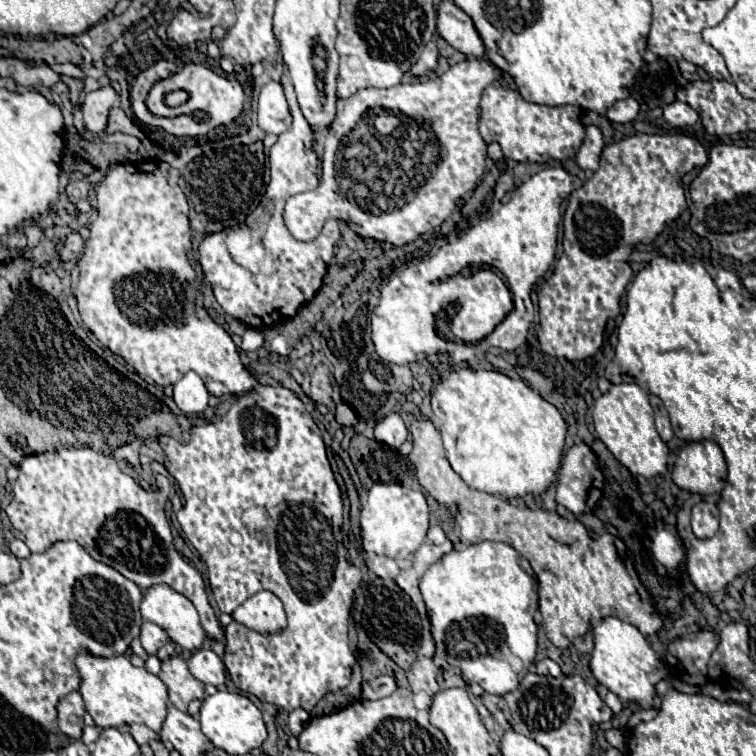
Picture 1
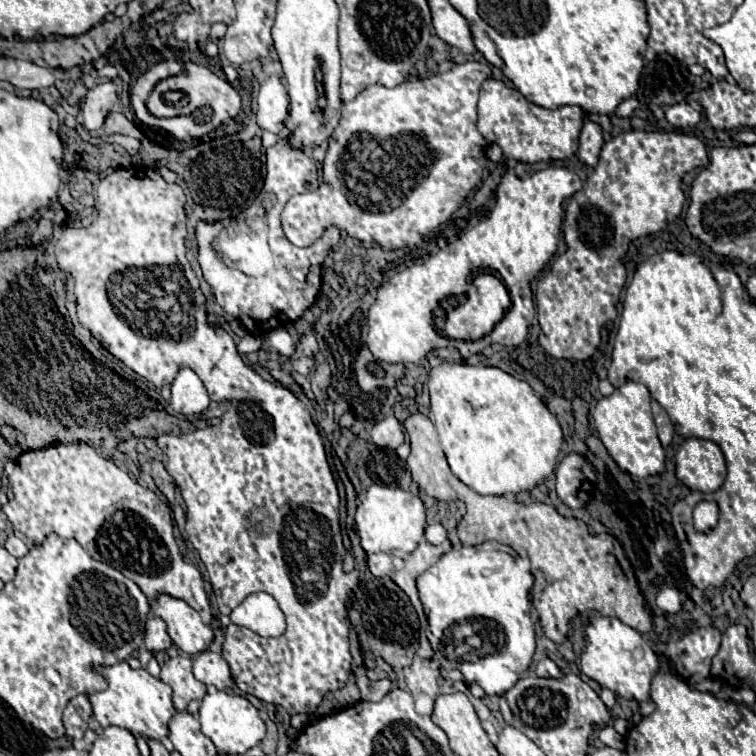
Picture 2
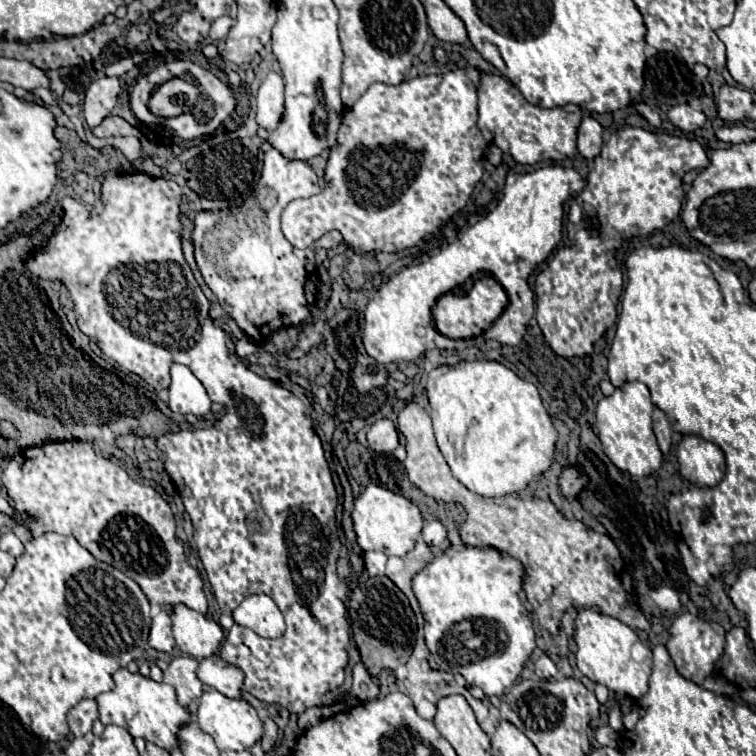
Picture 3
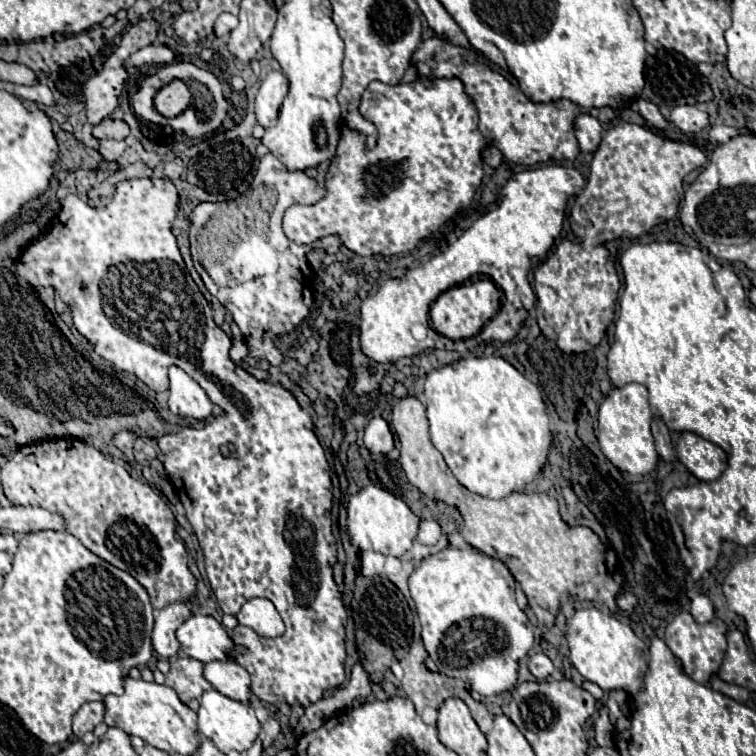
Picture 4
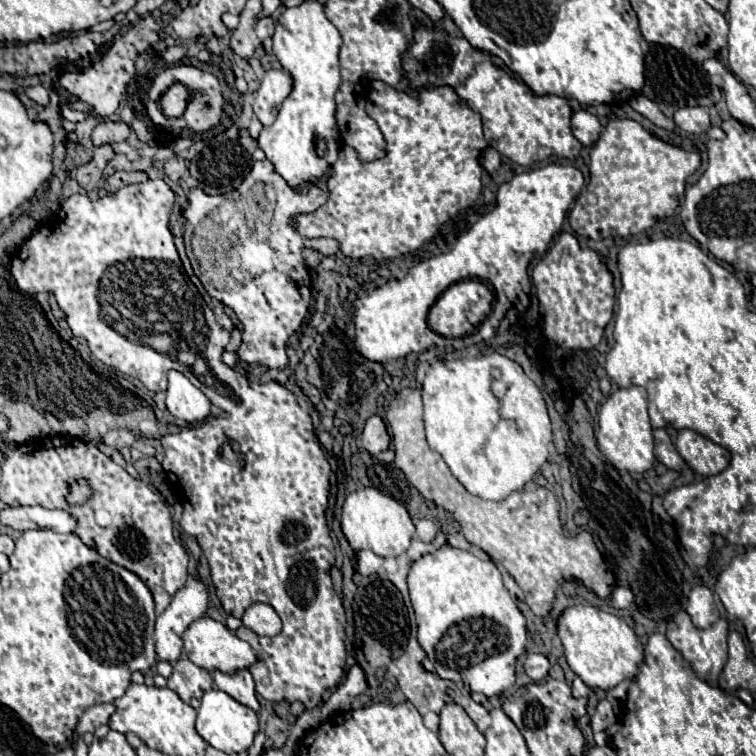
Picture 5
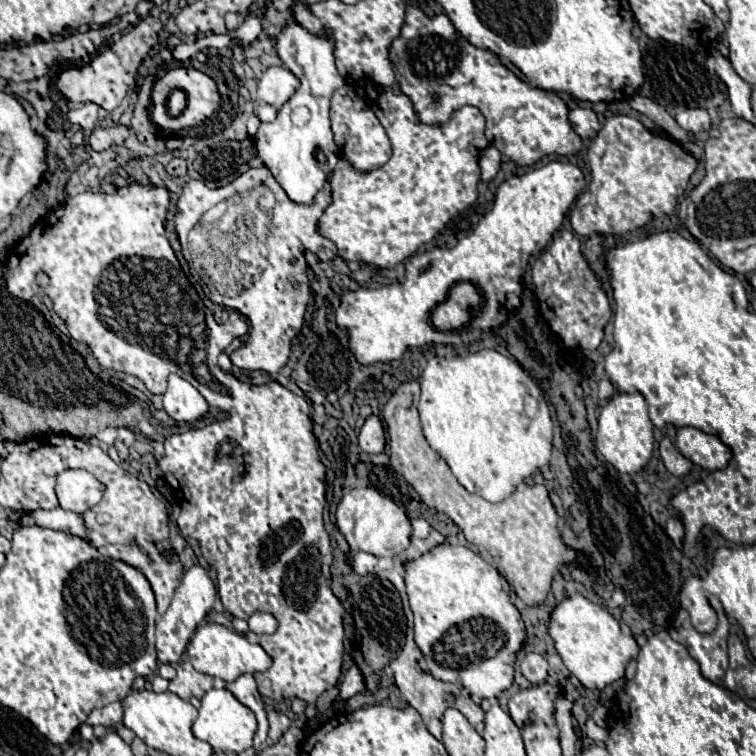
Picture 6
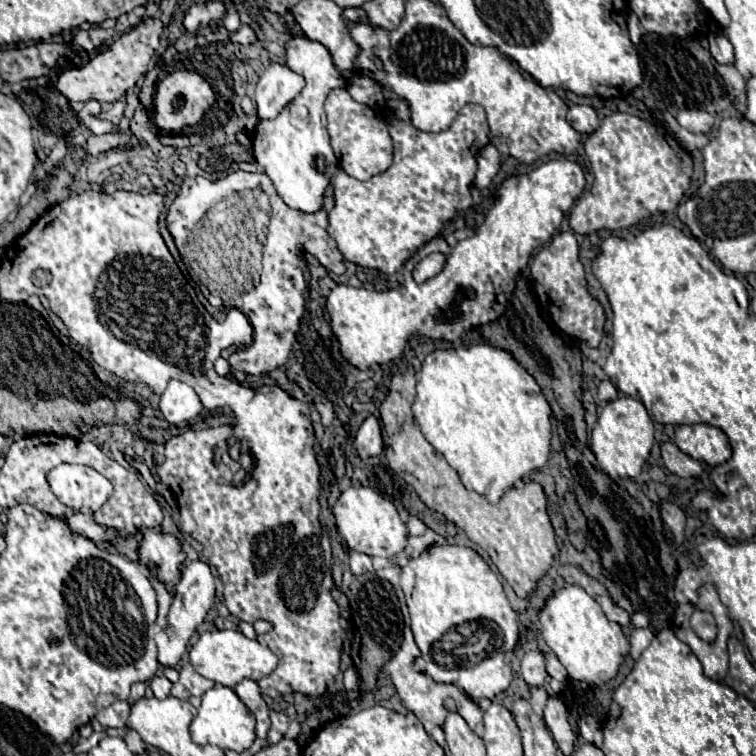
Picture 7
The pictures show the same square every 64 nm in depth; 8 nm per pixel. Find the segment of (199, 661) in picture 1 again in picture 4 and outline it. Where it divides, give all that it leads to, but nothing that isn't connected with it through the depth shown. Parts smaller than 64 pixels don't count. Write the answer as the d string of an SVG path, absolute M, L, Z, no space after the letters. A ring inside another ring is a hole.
M208 662L204 664L204 678L224 696L244 702L250 702L250 676L236 662Z

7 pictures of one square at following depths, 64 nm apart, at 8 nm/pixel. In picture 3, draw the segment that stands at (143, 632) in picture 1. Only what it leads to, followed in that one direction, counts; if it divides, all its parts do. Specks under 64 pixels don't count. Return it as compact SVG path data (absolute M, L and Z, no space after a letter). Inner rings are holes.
M162 608L150 624L150 636L148 636L148 646L158 650L158 652L172 652L174 650L174 640L172 640L172 624L170 624L170 614L166 608Z

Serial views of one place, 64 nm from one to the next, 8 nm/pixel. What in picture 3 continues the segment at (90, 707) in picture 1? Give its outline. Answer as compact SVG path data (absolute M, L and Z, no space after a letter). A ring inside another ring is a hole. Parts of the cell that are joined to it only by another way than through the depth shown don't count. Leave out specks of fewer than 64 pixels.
M118 668L112 678L114 688L96 696L96 704L100 708L100 722L126 728L134 738L144 738L146 742L154 742L156 746L166 750L178 746L178 730L190 720L190 712L176 702L174 688L164 682L154 682L140 672L132 674L128 668Z

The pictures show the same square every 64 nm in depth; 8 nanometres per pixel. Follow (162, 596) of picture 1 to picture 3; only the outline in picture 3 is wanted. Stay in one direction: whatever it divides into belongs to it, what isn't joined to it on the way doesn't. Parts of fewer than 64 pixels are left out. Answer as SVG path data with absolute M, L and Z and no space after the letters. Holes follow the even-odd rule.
M172 604L170 618L176 646L188 656L198 660L212 656L224 640L224 632L216 622L184 604Z

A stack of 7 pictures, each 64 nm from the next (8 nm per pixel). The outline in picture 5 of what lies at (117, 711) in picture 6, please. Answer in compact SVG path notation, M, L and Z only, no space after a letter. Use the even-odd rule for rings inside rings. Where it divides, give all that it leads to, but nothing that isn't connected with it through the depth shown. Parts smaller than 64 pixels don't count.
M94 704L92 708L86 708L76 724L76 734L84 736L86 732L94 732L102 724L108 724L112 712L114 712L112 704Z

